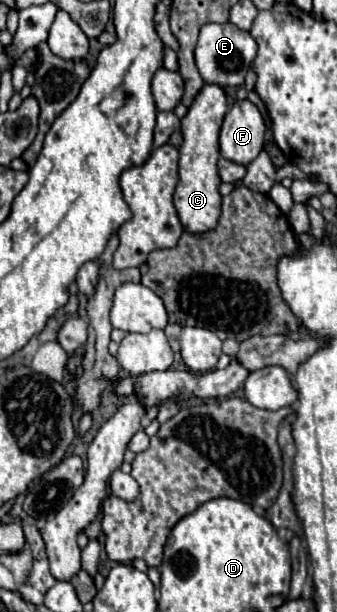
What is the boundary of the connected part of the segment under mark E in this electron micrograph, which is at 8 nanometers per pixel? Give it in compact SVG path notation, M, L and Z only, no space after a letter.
M232 22L206 24L200 30L200 38L198 38L194 54L196 54L196 66L206 84L216 84L222 88L242 86L246 72L250 70L250 66L256 58L256 40L252 38L250 32L232 26Z

